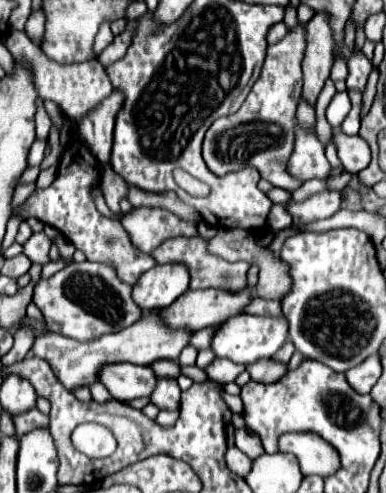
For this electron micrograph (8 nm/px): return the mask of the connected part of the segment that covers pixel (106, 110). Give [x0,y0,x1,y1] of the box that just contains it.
[79,91,123,165]

